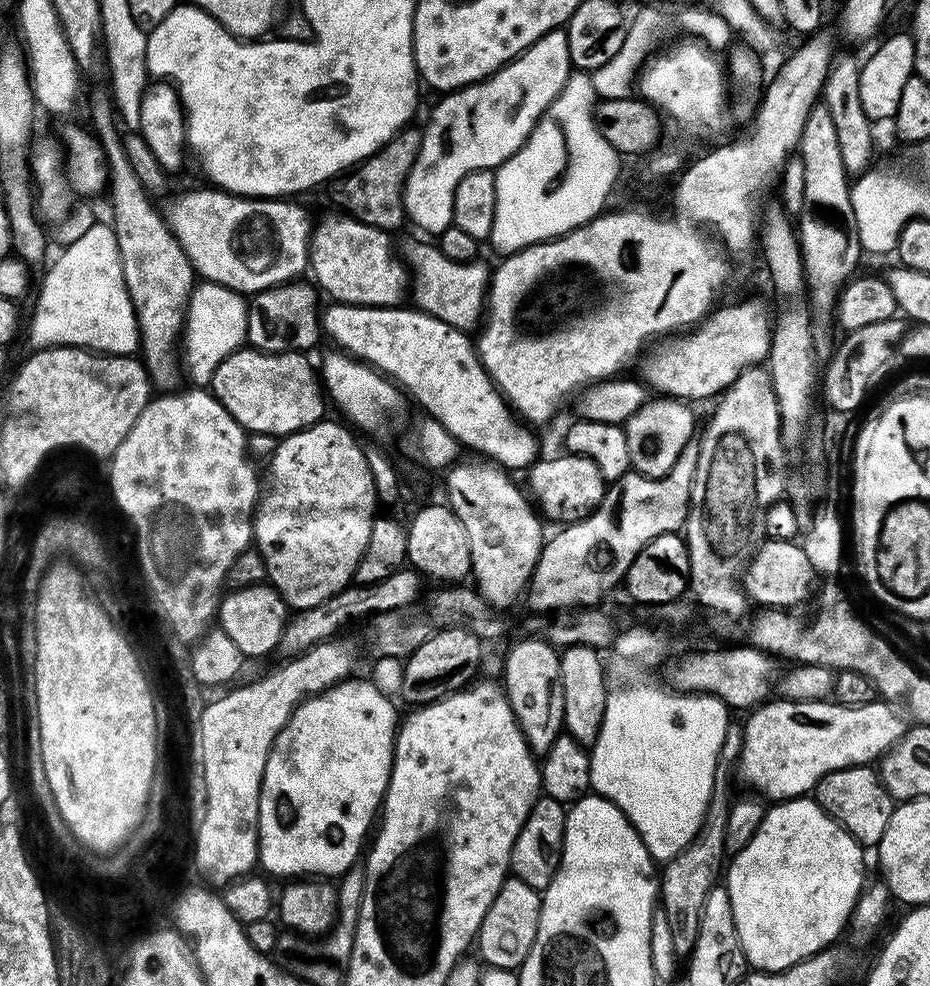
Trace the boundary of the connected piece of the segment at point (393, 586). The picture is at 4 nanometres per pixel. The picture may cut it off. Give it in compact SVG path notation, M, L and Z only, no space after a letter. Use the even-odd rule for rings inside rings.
M405 566L394 574L390 574L390 578L382 578L382 582L374 582L373 584L353 583L338 594L326 598L326 602L322 602L318 606L293 611L284 626L284 637L280 639L278 649L279 655L282 654L284 658L300 656L316 644L331 641L337 635L335 632L339 628L344 628L347 624L354 623L355 620L364 622L373 616L377 616L379 612L389 612L410 606L422 595L420 580L422 581L421 573L411 566Z

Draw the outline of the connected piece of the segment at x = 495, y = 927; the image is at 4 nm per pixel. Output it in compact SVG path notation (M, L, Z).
M515 878L502 882L494 902L490 902L490 910L486 910L486 918L482 918L482 926L478 933L481 956L479 959L488 968L516 970L524 963L526 954L530 954L530 942L534 942L538 934L541 899L541 893L526 886L526 882Z

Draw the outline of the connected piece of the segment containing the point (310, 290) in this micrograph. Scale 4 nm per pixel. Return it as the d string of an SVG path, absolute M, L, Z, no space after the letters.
M289 282L287 284L277 284L274 288L267 288L255 293L248 300L248 334L247 343L259 352L268 352L270 355L282 354L283 352L311 353L311 348L315 346L316 339L322 336L322 308L316 305L318 292L311 283Z

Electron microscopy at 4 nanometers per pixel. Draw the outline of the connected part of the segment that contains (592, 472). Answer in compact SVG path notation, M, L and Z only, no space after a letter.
M571 454L563 455L556 456L553 460L537 459L536 463L526 472L529 488L527 491L535 507L545 517L548 515L550 519L557 520L557 525L560 526L585 520L602 502L606 491L605 478L598 470L598 466L590 462L590 458Z

